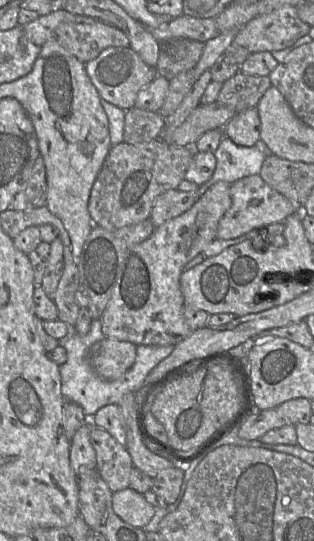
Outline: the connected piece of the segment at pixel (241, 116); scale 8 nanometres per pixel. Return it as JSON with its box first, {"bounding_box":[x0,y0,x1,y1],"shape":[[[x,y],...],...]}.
{"bounding_box":[222,108,261,147],"shape":[[[256,108],[236,113],[222,128],[224,135],[238,146],[252,147],[260,141],[261,121]]]}

